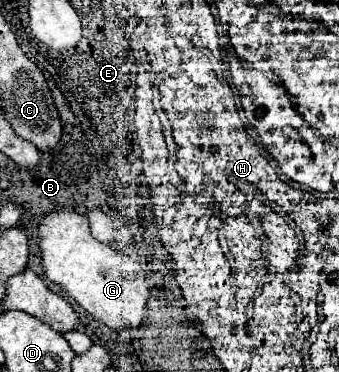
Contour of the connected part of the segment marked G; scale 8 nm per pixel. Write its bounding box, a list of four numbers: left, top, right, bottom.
[40,211,148,329]

